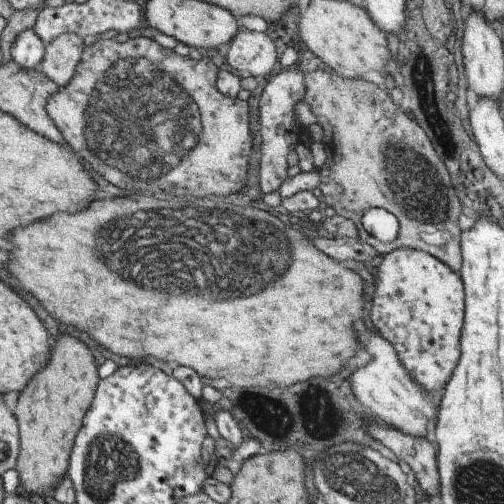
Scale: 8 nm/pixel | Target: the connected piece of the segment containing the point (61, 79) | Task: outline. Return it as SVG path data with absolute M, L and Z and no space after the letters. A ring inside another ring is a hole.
M67 33L47 44L47 48L48 54L42 64L45 74L62 88L70 86L87 52L84 38L75 33Z

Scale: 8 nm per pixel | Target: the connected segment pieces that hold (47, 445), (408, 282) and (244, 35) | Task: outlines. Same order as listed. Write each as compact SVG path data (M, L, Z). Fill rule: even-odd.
M62 334L62 336L58 338L56 350L54 350L54 354L52 354L52 362L50 362L50 364L48 364L48 366L46 366L46 368L44 368L44 370L42 370L42 372L36 376L35 380L31 382L31 385L24 390L17 405L16 416L19 419L23 442L19 466L17 467L17 469L20 470L20 474L22 474L21 490L25 489L27 492L45 494L45 492L51 492L58 485L60 485L65 476L69 476L69 471L71 470L71 460L73 454L75 453L76 442L79 439L79 435L83 431L85 422L87 421L87 416L89 411L92 409L92 404L95 402L96 396L99 394L99 387L102 382L103 379L100 374L100 368L98 368L98 362L96 362L96 356L94 356L92 348L90 348L90 346L88 346L88 344L86 344L82 338L78 338L78 336L74 336L74 334Z
M399 248L382 256L376 278L378 288L374 294L369 319L380 334L394 346L403 367L410 370L412 378L428 392L442 396L451 374L458 364L461 352L461 330L465 317L465 292L460 273L453 271L440 259L418 249Z
M241 28L239 36L231 44L229 64L245 75L267 77L280 62L276 42L264 32Z

